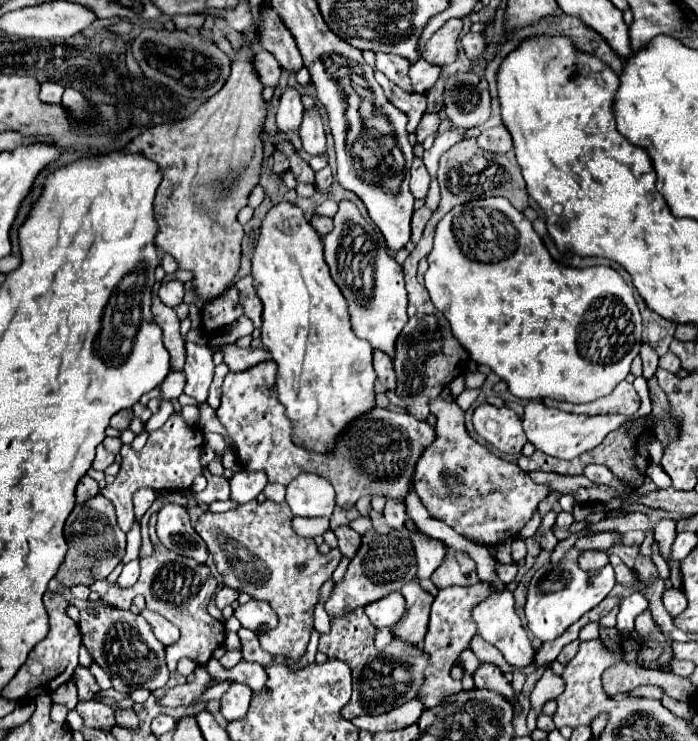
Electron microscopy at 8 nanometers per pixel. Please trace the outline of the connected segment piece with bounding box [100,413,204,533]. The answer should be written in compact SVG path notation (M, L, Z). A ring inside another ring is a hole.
M174 413L164 427L158 431L152 431L144 449L134 451L130 445L124 445L122 455L122 467L116 475L114 483L100 489L100 493L114 503L116 515L118 515L118 527L128 533L134 523L134 511L132 511L132 495L142 489L164 489L164 491L182 491L190 489L194 479L202 475L204 467L200 465L200 451L202 451L202 429L190 427L178 413Z

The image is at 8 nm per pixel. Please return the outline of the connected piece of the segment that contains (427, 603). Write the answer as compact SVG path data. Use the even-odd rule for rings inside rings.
M418 579L404 585L402 595L406 599L406 613L394 627L390 627L390 633L392 637L408 645L418 645L420 641L424 641L424 635L426 635L428 609L432 607L432 595L418 585Z

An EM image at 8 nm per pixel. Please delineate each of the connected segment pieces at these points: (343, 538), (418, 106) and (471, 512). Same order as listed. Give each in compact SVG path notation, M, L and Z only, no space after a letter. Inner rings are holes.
M348 525L336 527L334 535L338 539L338 549L342 551L342 555L346 555L348 559L356 555L358 547L360 547L360 535L356 531L352 531Z
M376 71L376 81L382 85L386 97L390 103L394 103L400 111L404 111L410 121L408 121L408 131L416 133L418 123L422 119L422 115L426 113L426 95L408 95L406 91L402 91L400 87L396 87L382 71Z
M436 397L436 401L432 401L430 405L430 415L434 415L438 421L436 423L436 441L432 441L428 449L424 449L422 457L416 463L416 475L414 475L414 489L418 497L422 499L424 507L428 509L428 513L434 519L440 519L446 525L450 525L456 533L468 539L480 541L484 545L498 545L502 543L506 535L516 537L518 531L536 513L538 503L546 499L552 493L552 489L548 485L540 485L528 479L528 473L520 471L516 463L500 459L498 455L490 453L484 445L474 441L464 427L464 411L454 401Z

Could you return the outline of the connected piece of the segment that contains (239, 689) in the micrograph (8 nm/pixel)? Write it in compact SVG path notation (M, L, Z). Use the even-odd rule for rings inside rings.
M232 683L230 689L220 699L220 713L224 715L226 721L242 719L250 707L250 699L252 699L252 689L248 689L248 685Z

